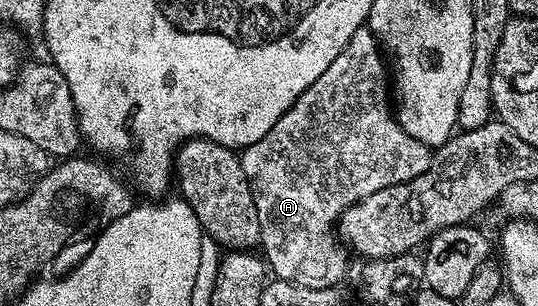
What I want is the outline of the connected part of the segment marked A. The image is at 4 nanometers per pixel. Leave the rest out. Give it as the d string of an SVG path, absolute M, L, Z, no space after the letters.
M368 27L355 31L347 47L339 51L335 63L331 63L331 67L327 67L327 71L323 71L323 75L319 75L319 79L295 99L279 123L275 123L259 143L251 143L240 154L259 215L259 247L265 251L264 260L276 280L312 289L340 286L349 269L346 250L335 236L335 226L343 211L367 199L367 195L383 191L383 187L410 181L427 171L430 146L419 143L419 139L411 139L397 121L391 108L387 65L381 62L381 57L383 53L373 32Z

